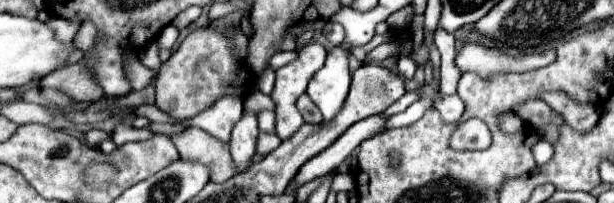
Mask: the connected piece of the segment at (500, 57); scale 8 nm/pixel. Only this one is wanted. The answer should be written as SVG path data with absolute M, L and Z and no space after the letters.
M465 44L457 52L457 68L461 72L475 72L481 78L491 78L495 74L511 74L511 72L531 72L555 62L555 50L545 50L541 54L521 54L509 56L497 48L487 48L481 44Z

